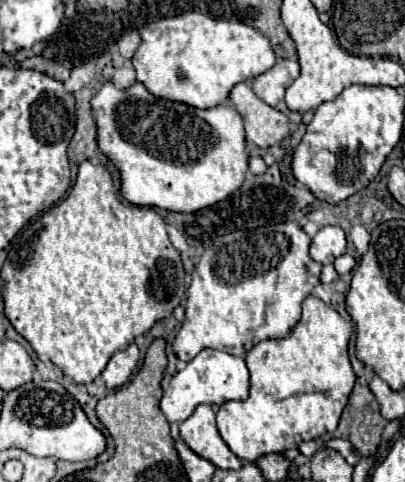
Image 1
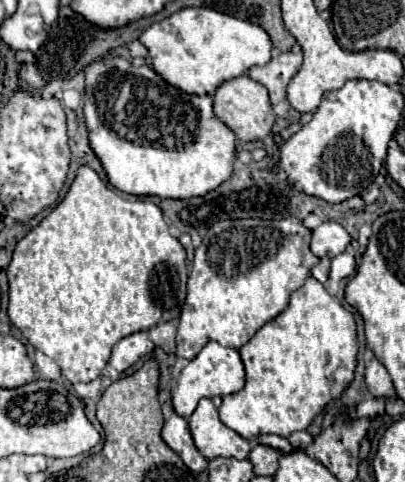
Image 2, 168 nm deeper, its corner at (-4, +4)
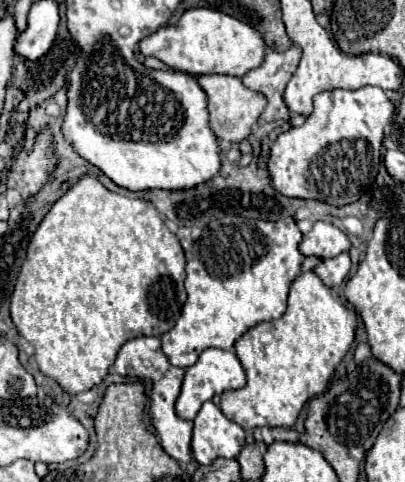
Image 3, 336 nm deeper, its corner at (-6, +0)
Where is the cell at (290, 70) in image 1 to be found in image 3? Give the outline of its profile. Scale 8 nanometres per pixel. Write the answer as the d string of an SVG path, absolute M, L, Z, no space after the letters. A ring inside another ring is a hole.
M292 44L284 52L270 50L262 62L262 66L250 70L242 82L250 90L258 90L268 98L268 106L262 114L262 120L288 120L290 110L284 104L284 90L288 80L298 68L298 62L302 58L302 50L298 44Z

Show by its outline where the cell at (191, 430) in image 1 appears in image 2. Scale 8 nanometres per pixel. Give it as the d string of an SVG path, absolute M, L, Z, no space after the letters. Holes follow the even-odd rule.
M202 398L194 410L190 418L190 432L196 448L206 460L214 460L218 456L244 460L252 448L250 440L242 438L220 422L218 410L210 398Z

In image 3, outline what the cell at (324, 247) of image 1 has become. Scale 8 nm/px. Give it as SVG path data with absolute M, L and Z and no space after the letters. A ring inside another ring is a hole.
M316 222L300 244L300 252L304 256L316 256L320 260L334 258L348 250L350 250L348 236L330 222Z

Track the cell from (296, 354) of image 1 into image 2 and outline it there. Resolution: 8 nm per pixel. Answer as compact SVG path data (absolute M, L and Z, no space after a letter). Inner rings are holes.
M308 276L304 284L292 292L288 308L280 312L274 320L266 322L240 348L240 358L246 368L246 386L222 398L222 406L218 410L220 420L248 440L252 440L258 434L278 434L286 438L292 432L306 430L314 420L314 416L330 400L338 398L344 392L344 388L352 382L356 368L356 354L358 342L356 342L354 314L348 312L334 296L330 296L314 276Z

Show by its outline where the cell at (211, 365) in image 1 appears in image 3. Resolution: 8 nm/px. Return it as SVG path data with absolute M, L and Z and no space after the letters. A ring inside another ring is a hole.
M208 348L200 354L200 358L194 366L186 368L182 390L180 390L180 396L176 400L176 414L184 420L194 420L200 406L206 400L212 400L214 394L222 394L222 392L228 392L228 390L238 390L238 388L244 388L244 384L246 384L246 374L244 374L244 368L242 368L236 352L234 350Z

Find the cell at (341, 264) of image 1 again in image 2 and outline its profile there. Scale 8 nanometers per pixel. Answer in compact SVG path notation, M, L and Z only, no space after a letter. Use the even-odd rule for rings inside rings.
M342 252L342 254L338 254L338 256L332 260L330 278L332 278L332 280L342 280L342 278L350 276L354 270L356 270L356 260L354 260L354 256L348 254L348 252Z

